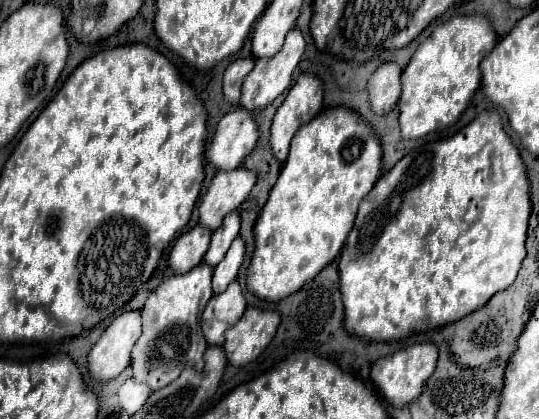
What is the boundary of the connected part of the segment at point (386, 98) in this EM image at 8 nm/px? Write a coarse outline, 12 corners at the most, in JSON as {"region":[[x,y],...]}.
{"region":[[383,63],[367,83],[375,115],[401,95],[401,67]]}

